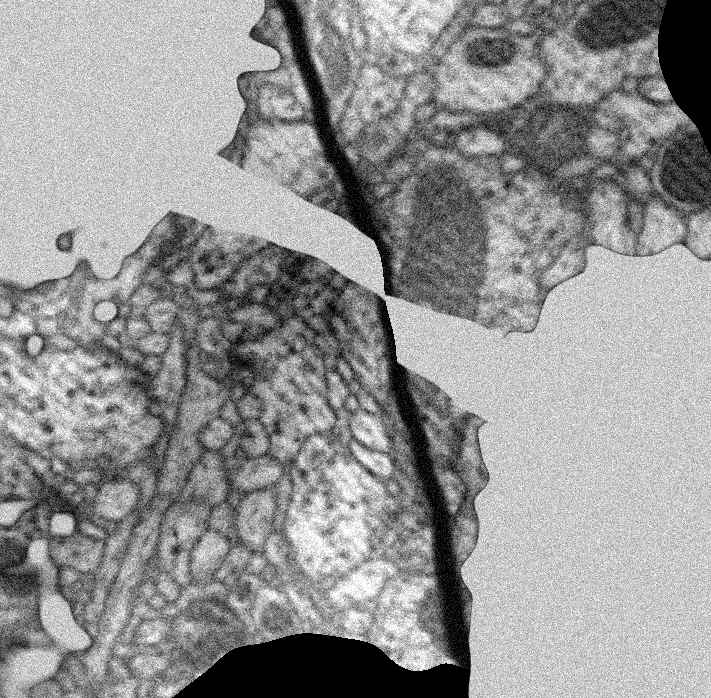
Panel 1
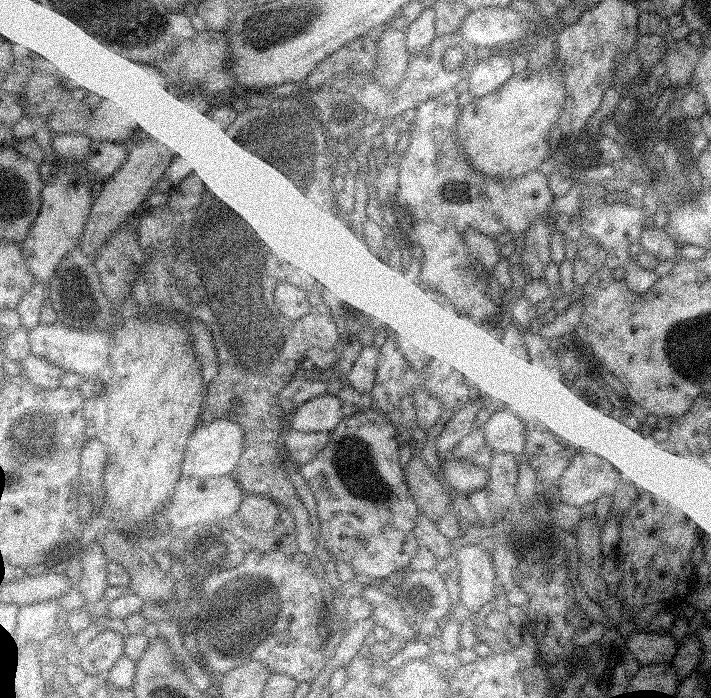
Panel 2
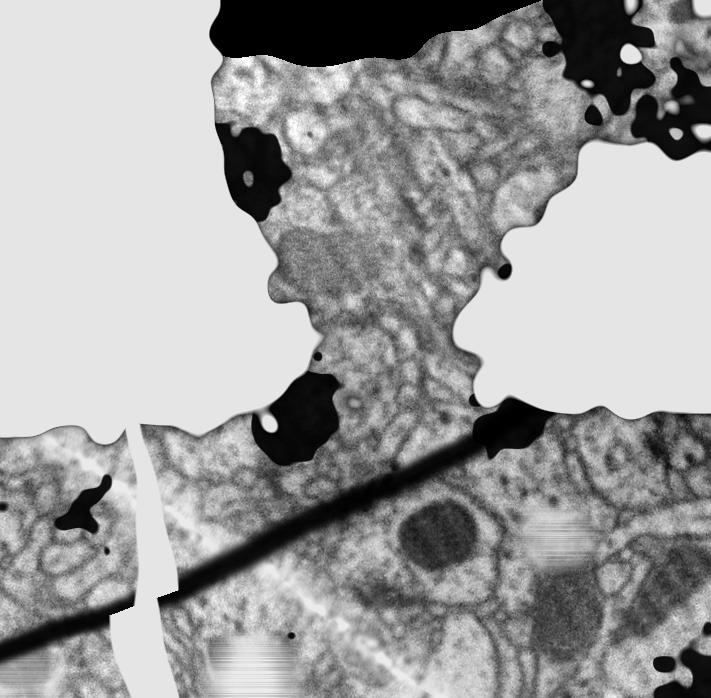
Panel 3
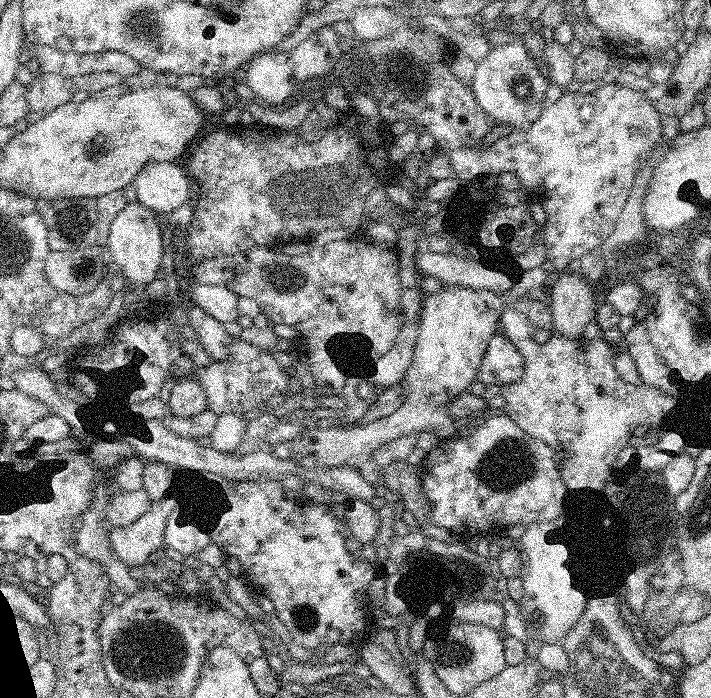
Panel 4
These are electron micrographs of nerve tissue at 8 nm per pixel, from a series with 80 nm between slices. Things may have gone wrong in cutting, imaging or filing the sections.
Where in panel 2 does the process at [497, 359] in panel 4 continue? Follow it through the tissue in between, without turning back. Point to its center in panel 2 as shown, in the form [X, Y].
[488, 75]

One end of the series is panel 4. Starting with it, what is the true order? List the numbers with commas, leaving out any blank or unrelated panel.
4, 3, 1, 2

